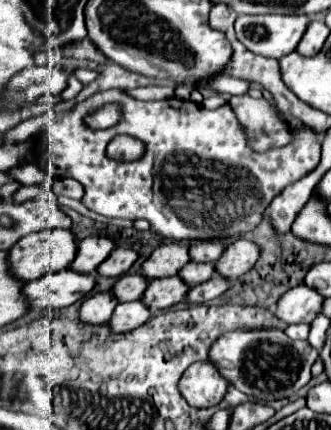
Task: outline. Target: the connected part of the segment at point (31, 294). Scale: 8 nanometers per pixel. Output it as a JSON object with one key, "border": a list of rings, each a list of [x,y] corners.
{"border":[[[59,270],[59,274],[47,274],[39,282],[27,282],[23,286],[23,298],[29,310],[65,308],[81,300],[95,280],[87,274],[75,274],[73,270]]]}

